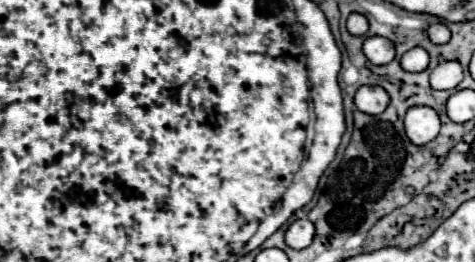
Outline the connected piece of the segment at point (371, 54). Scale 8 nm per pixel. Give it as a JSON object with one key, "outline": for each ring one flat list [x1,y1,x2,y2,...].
{"outline":[[367,37,363,43,363,53,373,65,387,65,395,57,395,45,383,37]]}

